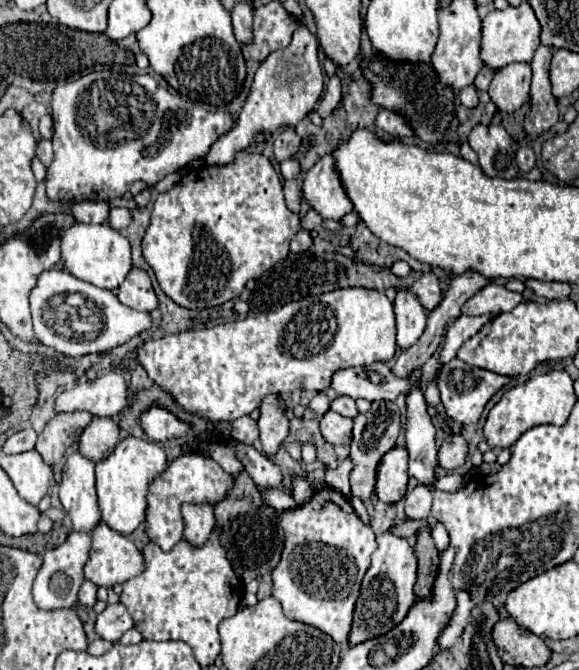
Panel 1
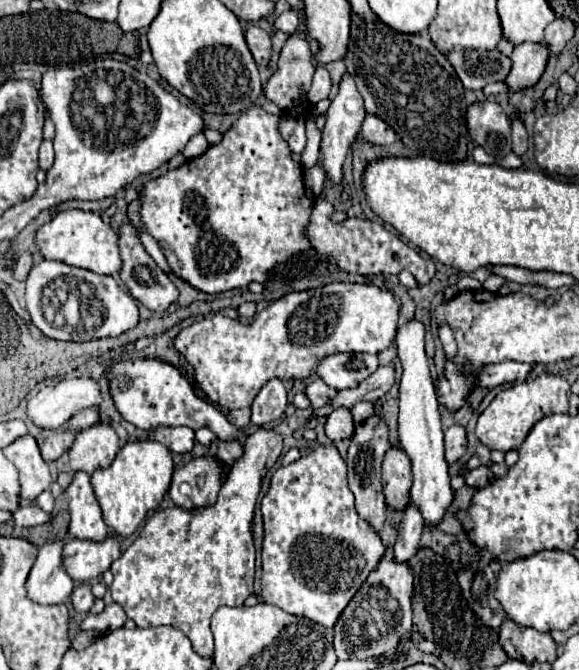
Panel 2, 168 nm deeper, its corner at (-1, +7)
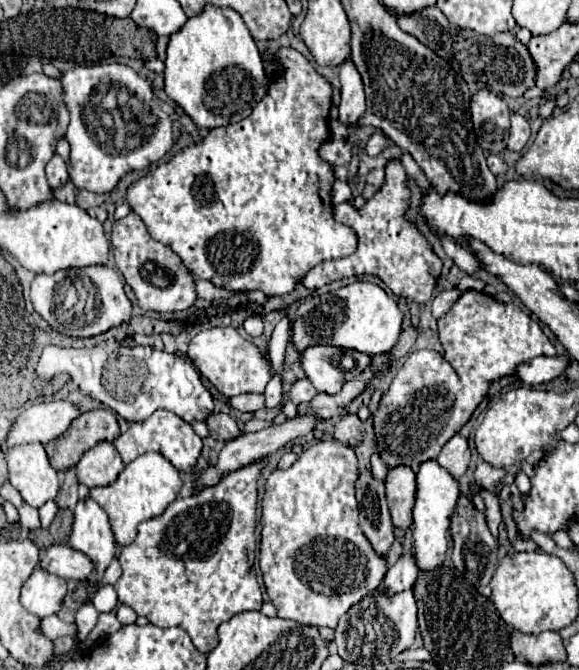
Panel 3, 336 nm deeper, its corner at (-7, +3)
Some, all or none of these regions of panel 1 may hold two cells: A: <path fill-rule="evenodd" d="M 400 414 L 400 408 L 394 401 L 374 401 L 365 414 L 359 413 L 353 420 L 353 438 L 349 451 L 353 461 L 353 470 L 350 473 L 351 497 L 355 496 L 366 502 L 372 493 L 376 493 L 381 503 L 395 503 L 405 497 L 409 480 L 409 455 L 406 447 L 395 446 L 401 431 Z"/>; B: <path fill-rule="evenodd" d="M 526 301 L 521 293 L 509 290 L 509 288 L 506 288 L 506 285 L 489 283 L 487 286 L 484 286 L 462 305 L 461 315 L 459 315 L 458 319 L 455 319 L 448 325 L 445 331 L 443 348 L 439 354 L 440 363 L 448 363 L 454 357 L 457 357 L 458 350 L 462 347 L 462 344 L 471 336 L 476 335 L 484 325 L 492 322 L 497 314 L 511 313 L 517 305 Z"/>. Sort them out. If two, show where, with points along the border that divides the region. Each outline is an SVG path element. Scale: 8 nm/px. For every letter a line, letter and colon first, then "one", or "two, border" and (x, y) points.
A: two, border (395, 446), (378, 462), (375, 471), (375, 492)
B: two, border (461, 315), (491, 313), (494, 317)

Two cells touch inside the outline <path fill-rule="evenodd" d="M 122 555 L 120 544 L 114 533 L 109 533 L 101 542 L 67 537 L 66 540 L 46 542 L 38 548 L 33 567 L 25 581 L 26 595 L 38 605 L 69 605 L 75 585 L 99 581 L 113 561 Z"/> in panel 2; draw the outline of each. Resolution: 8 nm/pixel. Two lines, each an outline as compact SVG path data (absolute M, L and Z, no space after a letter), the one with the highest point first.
M114 533L101 542L67 537L63 543L62 565L75 585L99 581L113 561L122 555Z
M56 540L38 548L38 555L25 581L27 597L38 605L69 605L75 582L62 565L63 543L64 540Z

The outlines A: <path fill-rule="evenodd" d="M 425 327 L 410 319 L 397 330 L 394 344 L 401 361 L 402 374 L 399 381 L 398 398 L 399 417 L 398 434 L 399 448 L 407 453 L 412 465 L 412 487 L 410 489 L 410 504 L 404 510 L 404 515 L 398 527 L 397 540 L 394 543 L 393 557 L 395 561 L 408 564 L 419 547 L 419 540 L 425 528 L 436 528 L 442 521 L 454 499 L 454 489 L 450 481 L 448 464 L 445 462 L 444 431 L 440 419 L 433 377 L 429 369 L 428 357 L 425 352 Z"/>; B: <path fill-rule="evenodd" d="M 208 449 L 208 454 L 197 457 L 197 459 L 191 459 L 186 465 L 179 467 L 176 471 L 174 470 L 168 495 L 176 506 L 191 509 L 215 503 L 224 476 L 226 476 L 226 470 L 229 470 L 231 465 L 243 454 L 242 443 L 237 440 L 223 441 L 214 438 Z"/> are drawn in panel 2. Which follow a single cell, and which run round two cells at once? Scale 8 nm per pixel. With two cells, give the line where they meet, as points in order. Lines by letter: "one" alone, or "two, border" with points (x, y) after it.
A: two, border (410, 504), (419, 511), (425, 527)
B: two, border (208, 454), (216, 457), (226, 469)

